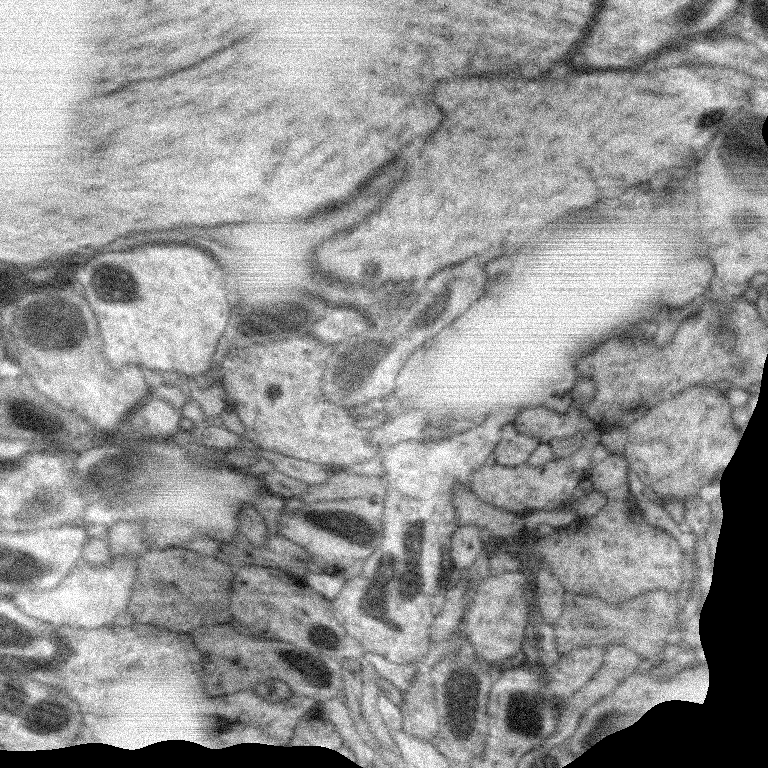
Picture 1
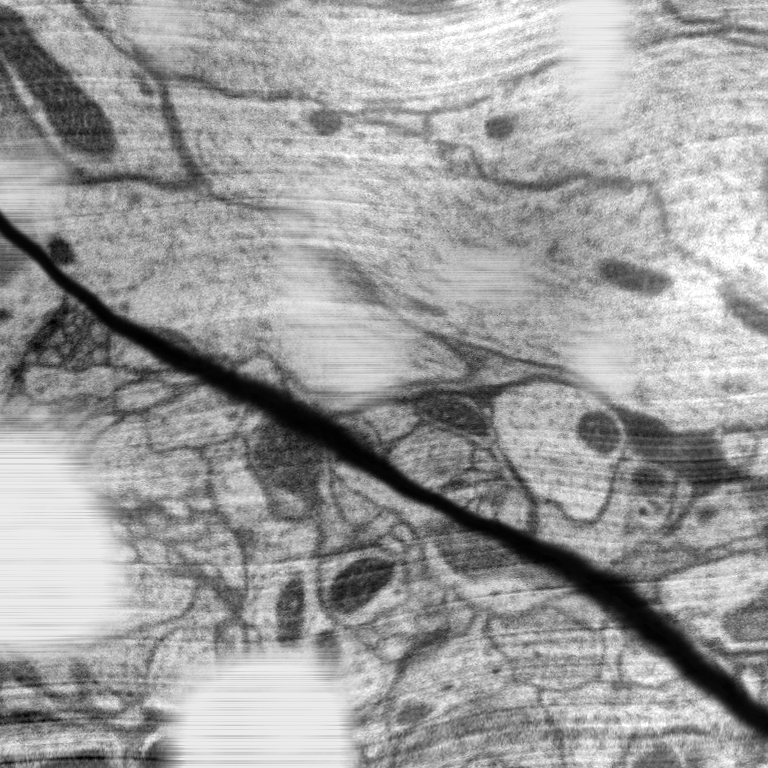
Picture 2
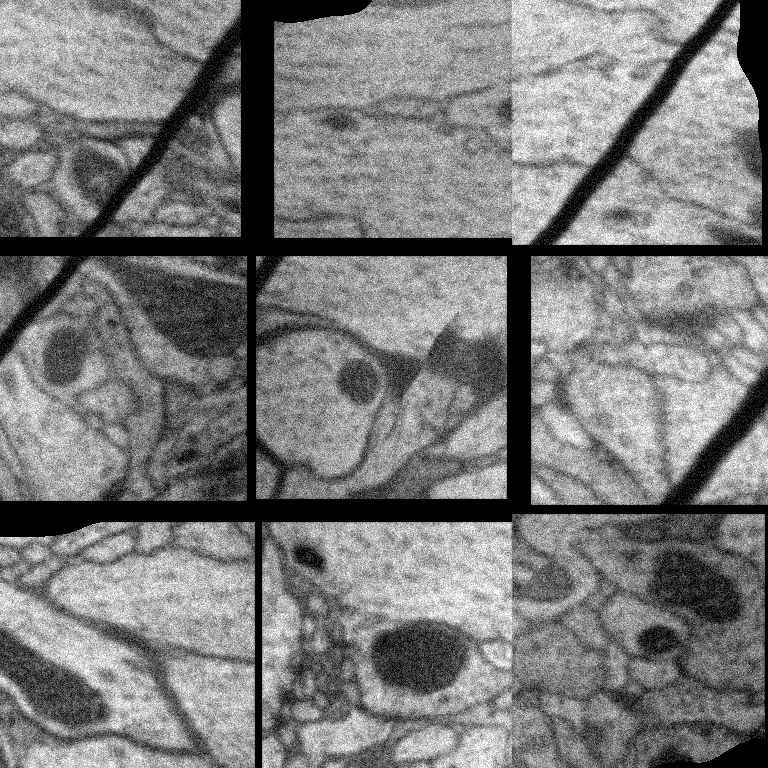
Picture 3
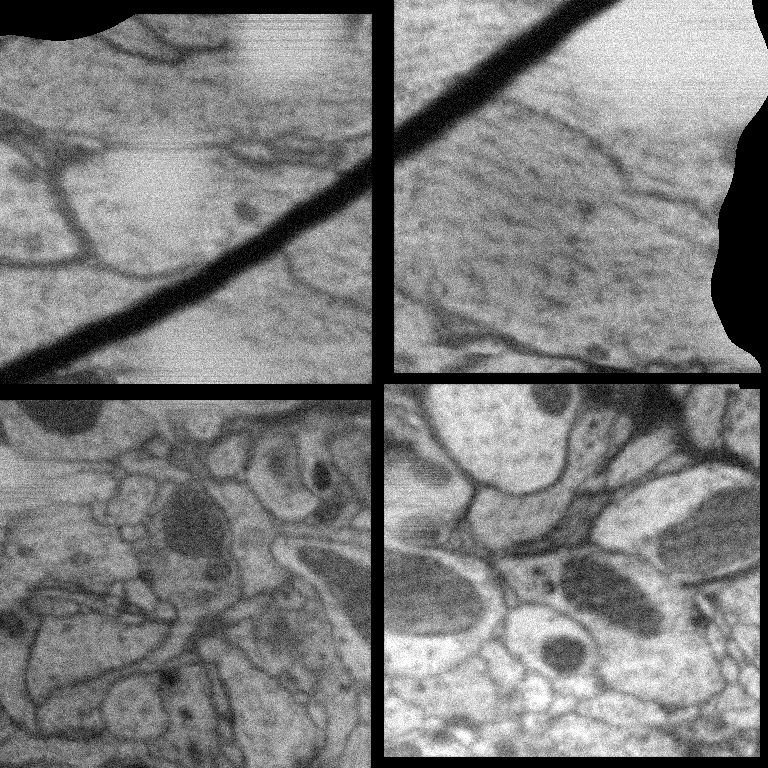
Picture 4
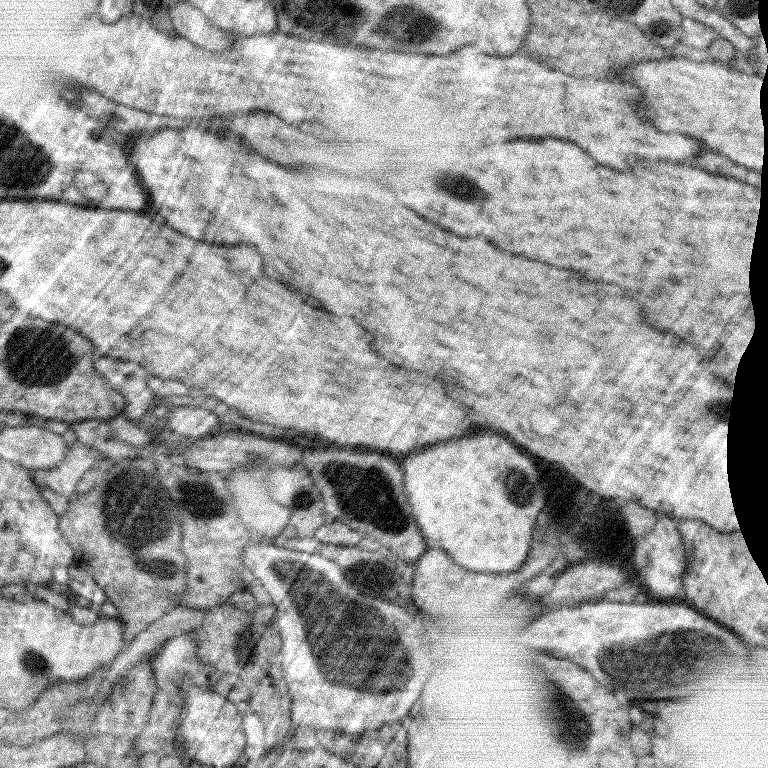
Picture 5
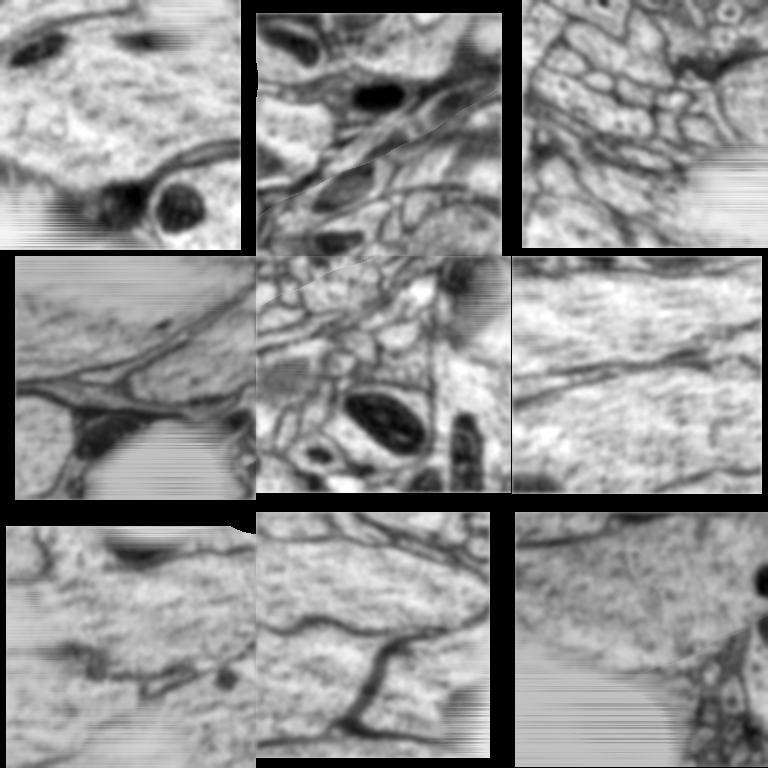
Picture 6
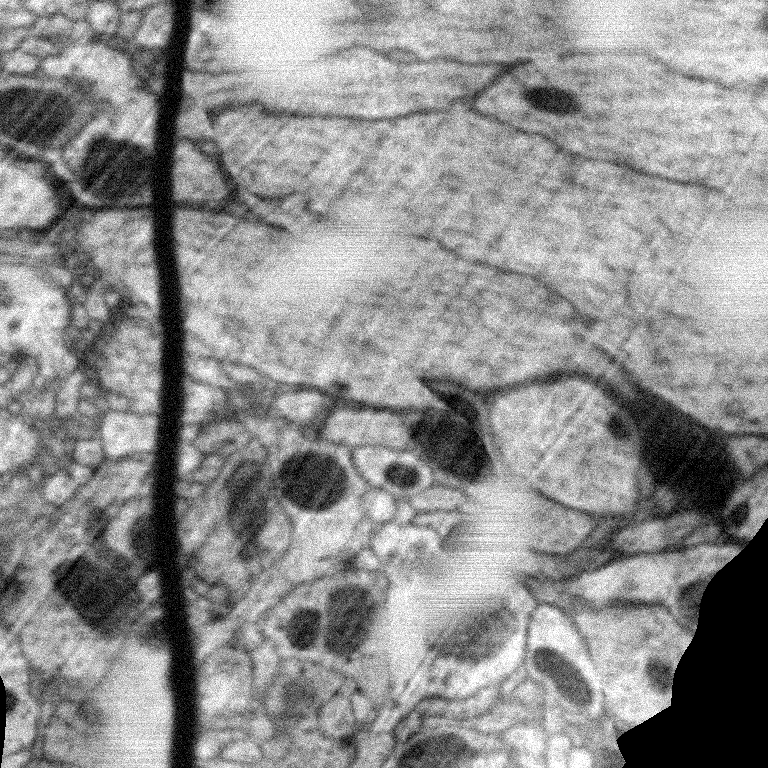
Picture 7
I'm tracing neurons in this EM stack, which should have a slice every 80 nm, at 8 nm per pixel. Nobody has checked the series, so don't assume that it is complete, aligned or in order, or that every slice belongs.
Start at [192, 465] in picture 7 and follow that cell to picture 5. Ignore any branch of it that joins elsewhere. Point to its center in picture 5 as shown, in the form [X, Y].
[32, 447]

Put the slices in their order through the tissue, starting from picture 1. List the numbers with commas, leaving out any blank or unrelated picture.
1, 6, 2, 3, 4, 5, 7

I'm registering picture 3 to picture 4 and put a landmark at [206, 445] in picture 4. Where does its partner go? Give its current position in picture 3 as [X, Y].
[22, 156]

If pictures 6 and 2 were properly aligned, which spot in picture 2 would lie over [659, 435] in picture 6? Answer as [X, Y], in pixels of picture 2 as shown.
[650, 113]

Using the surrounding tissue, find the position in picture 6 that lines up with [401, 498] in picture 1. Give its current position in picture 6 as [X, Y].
[442, 386]

